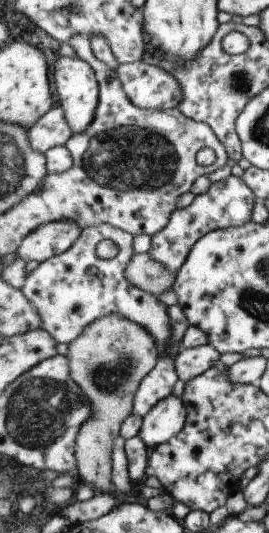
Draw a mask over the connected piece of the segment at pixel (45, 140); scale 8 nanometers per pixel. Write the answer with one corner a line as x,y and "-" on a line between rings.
60,106
53,108
33,129
29,129
29,142
41,154
45,154
54,146
65,146
72,136
71,126
65,118
65,110

